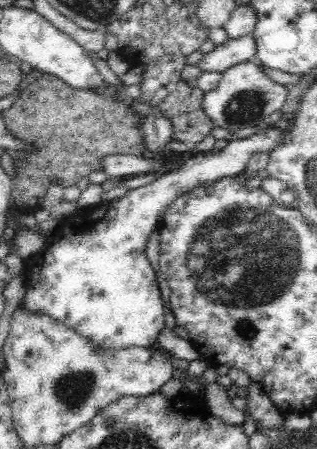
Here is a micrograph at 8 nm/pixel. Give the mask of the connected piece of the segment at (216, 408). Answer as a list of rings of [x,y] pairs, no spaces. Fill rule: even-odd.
[[[216,382],[204,385],[206,408],[212,416],[218,417],[226,424],[236,426],[242,424],[244,412],[234,408],[227,386],[222,386]]]

